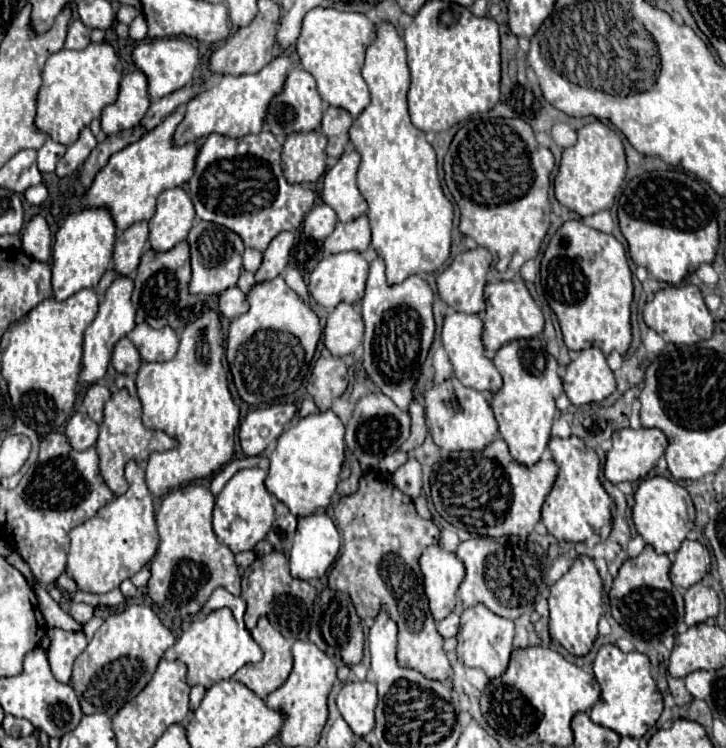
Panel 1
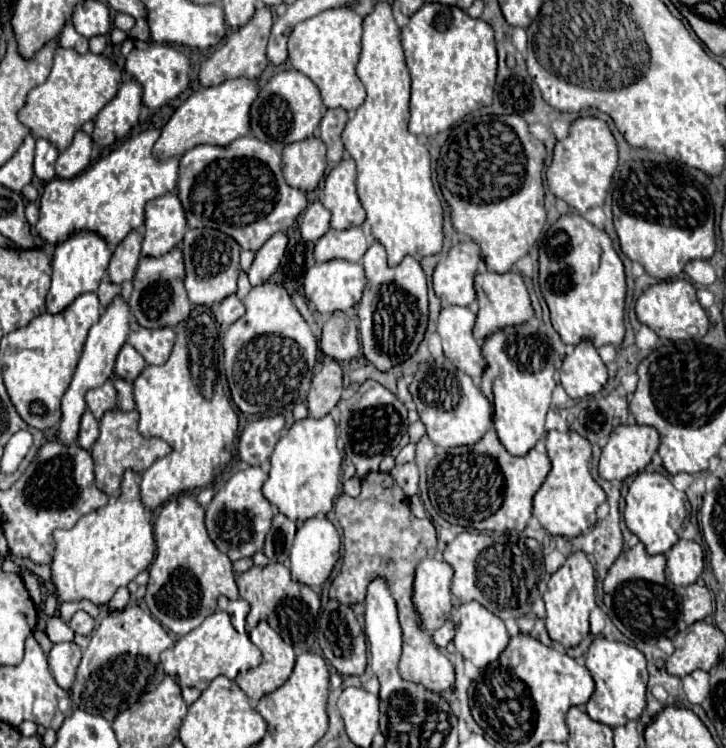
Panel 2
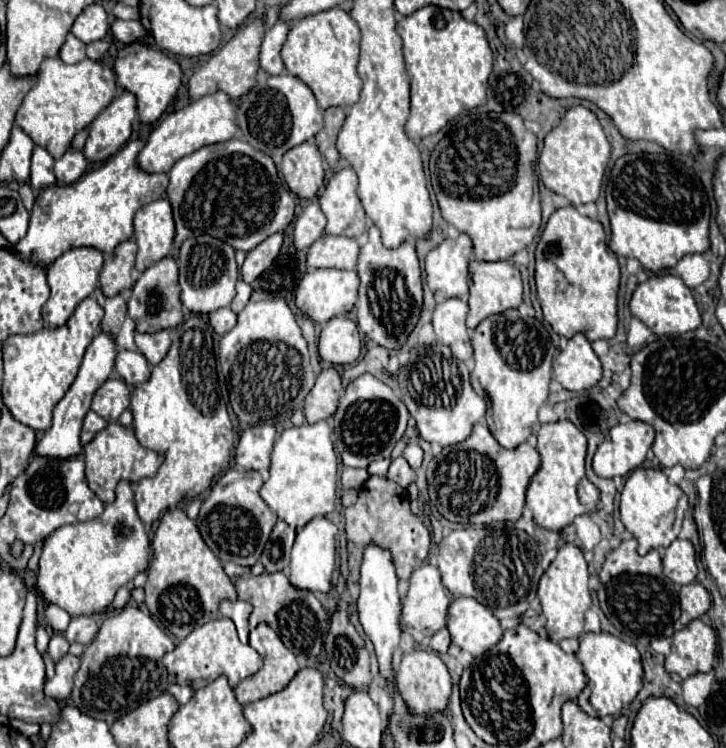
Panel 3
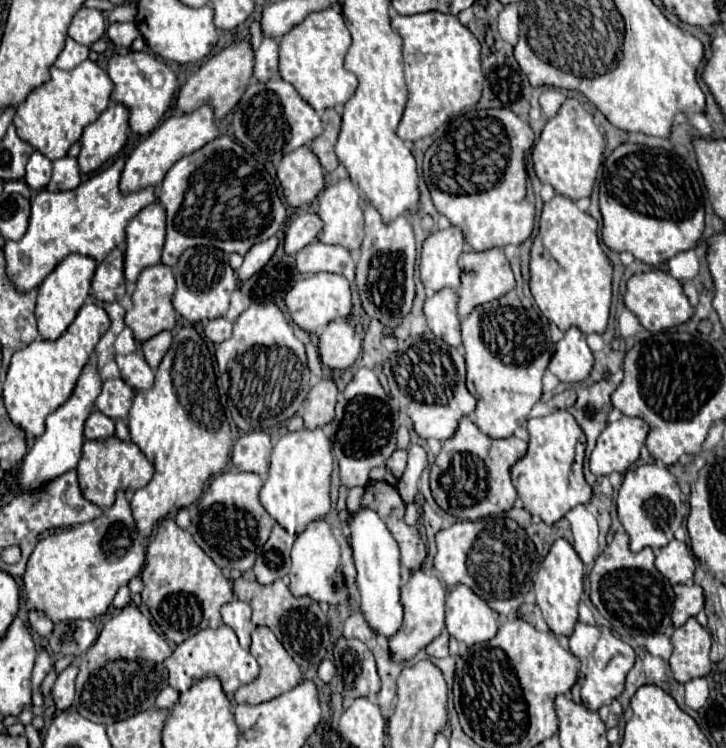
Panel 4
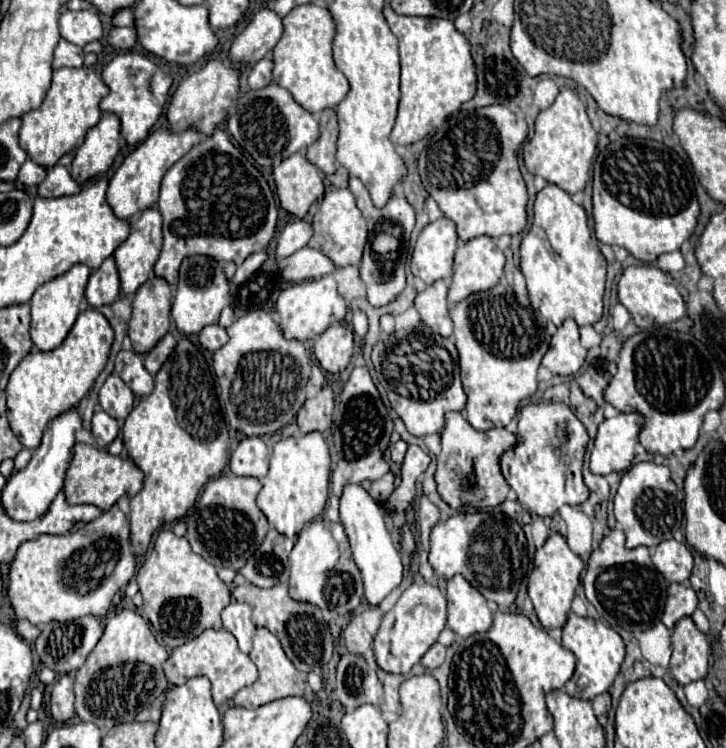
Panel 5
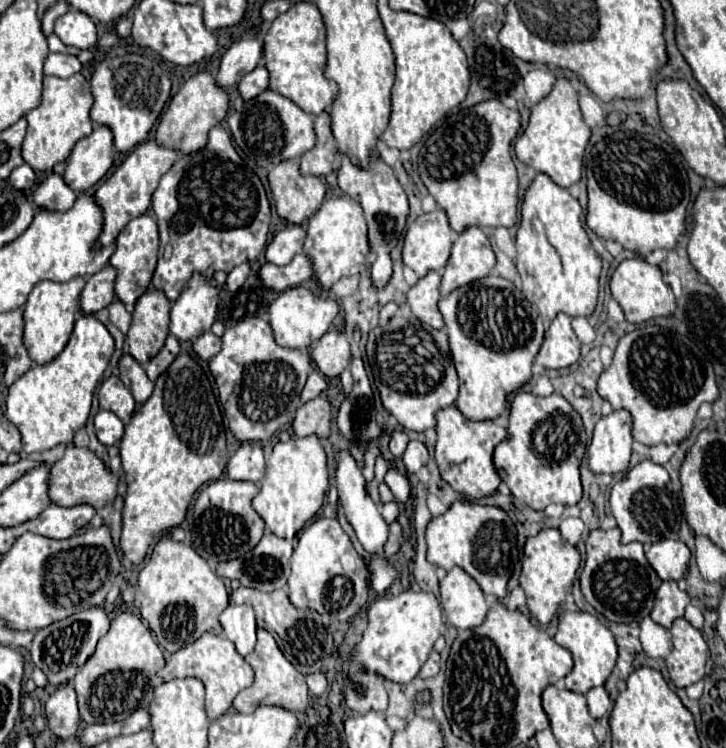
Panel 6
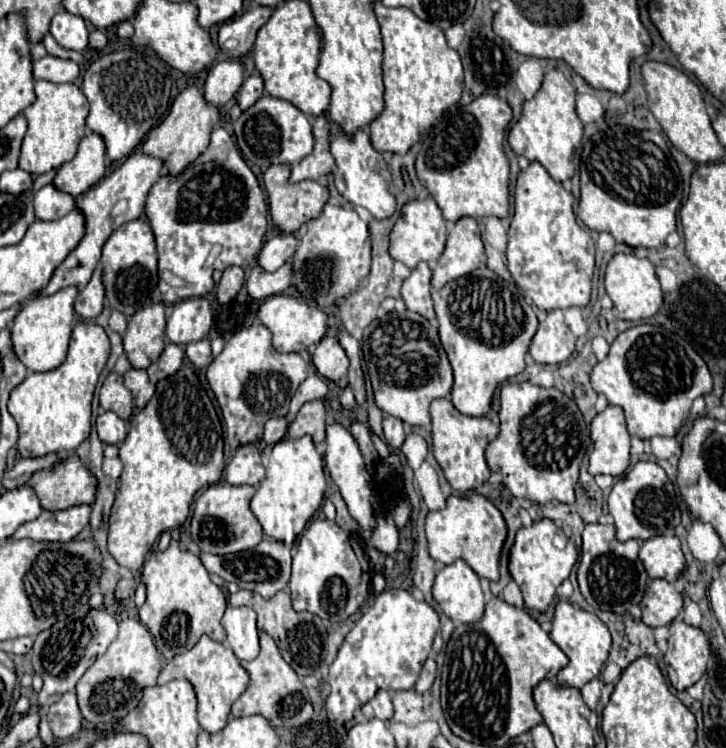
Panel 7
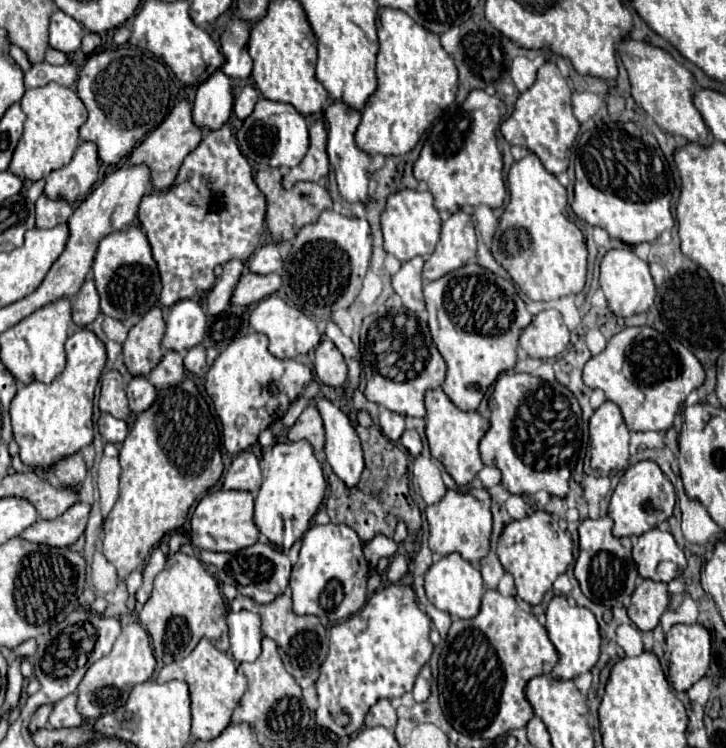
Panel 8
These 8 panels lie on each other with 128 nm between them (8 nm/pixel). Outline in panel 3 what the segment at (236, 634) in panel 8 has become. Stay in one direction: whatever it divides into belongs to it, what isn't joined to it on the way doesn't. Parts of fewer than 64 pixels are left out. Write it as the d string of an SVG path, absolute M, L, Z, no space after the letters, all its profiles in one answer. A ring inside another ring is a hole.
M224 600L220 604L220 614L224 618L230 618L236 624L242 644L248 644L248 616L250 616L250 612L252 612L252 606L242 600L236 600L236 602Z

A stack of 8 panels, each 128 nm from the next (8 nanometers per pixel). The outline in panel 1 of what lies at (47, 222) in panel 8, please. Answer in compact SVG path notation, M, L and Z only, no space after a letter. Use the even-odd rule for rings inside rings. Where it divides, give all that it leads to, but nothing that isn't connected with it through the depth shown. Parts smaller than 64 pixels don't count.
M84 128L80 132L80 138L74 144L70 144L66 154L60 158L60 162L56 166L56 176L64 178L64 176L74 174L84 164L84 160L90 156L90 152L94 148L96 148L96 138L90 132L90 128Z

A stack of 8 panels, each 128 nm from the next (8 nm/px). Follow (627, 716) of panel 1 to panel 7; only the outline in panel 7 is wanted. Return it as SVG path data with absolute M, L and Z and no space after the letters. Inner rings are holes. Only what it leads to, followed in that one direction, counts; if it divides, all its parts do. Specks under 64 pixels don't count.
M560 600L554 608L550 638L568 656L568 664L558 672L558 682L562 686L574 686L574 688L582 688L586 682L594 680L600 674L600 668L606 662L612 644L606 624L602 624L596 614L586 612L568 600Z

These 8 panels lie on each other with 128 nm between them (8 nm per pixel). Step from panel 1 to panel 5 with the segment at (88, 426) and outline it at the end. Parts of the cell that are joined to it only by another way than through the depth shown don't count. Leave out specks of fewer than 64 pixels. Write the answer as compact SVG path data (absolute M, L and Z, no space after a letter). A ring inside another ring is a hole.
M98 410L94 414L94 418L92 418L92 436L94 436L98 446L104 448L104 446L112 444L112 440L118 436L118 432L120 432L120 426L112 416L108 416L104 410Z

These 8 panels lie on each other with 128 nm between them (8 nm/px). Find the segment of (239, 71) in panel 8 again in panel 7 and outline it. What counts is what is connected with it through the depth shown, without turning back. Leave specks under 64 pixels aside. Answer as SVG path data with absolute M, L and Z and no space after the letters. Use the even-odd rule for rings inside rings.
M256 6L220 26L218 46L228 60L240 60L250 52L256 40L256 32L260 30L262 24L266 24L270 14L272 14L270 8Z

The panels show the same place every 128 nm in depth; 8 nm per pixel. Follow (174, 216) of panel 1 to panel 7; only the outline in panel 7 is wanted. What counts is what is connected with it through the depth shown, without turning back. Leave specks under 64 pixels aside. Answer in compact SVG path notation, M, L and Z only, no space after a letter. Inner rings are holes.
M132 220L106 240L102 248L102 284L106 288L106 302L112 310L122 312L126 318L140 308L158 302L158 270L156 270L156 244L154 234L144 220Z

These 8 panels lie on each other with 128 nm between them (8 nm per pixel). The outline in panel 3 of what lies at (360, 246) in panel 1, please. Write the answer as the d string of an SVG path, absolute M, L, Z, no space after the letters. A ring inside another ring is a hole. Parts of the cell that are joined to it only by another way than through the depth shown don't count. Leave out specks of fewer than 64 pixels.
M322 236L308 248L306 266L308 270L316 268L356 270L356 258L358 258L358 244L354 238Z

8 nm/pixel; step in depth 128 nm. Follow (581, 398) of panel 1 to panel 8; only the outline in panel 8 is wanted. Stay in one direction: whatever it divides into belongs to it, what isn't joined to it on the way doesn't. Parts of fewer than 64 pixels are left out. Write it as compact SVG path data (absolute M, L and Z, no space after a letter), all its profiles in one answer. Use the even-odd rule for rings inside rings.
M554 308L542 310L534 320L522 328L520 346L532 358L554 358L568 346L570 332L562 322L562 314Z

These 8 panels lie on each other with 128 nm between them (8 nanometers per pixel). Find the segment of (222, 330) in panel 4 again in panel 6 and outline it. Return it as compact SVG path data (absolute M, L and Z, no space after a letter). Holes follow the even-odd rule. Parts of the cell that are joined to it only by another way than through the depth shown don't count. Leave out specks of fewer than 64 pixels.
M212 332L202 334L202 336L200 336L200 338L196 338L196 340L194 340L194 344L192 344L194 352L196 352L202 360L210 360L216 352L220 352L220 346L222 346L220 338L218 338L218 336L214 336Z

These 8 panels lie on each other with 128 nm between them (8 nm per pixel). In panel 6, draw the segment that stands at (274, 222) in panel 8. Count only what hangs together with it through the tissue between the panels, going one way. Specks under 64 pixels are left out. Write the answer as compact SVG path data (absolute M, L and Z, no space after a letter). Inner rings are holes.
M282 160L268 174L274 206L280 218L290 224L302 224L314 212L326 196L326 186L318 176L302 176L296 160Z

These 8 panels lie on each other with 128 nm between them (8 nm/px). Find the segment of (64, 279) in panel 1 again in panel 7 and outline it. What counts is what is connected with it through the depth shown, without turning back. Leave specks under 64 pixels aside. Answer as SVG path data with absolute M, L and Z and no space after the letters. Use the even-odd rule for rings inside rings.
M74 286L62 288L52 296L32 296L28 298L18 316L12 322L10 338L12 348L18 360L32 372L50 372L64 362L68 352L68 340L72 334L72 318L74 318L74 300L78 290Z

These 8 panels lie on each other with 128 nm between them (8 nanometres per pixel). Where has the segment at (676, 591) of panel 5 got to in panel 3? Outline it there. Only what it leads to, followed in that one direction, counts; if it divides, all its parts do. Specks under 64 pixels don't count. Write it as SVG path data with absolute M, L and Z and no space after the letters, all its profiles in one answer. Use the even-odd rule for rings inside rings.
M692 582L692 584L682 586L682 590L680 590L680 608L682 608L682 616L680 616L682 624L688 624L688 622L700 618L710 608L708 590L700 582Z

